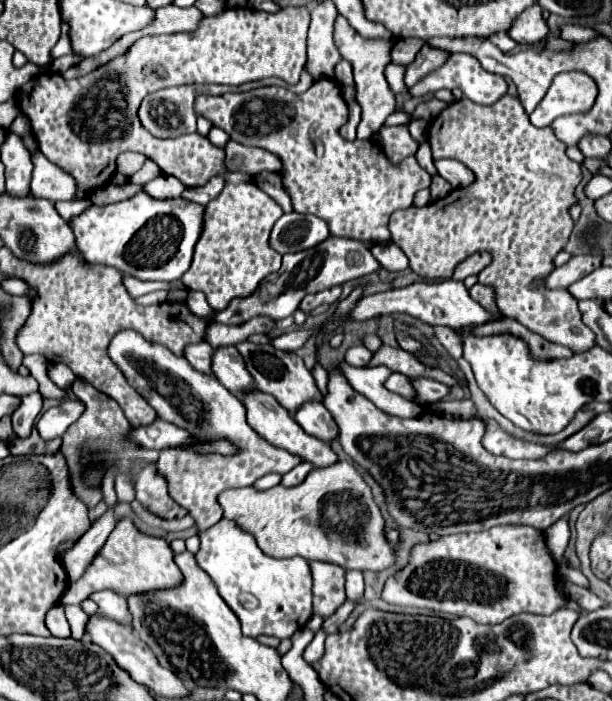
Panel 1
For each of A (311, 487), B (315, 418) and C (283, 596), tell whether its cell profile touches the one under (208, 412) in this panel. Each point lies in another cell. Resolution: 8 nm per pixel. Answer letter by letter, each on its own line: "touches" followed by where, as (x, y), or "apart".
A: touches (224, 491)
B: apart
C: touches (211, 526)

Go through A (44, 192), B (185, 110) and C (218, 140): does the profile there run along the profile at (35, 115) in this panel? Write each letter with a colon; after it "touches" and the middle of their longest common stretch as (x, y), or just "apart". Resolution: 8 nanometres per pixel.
A: touches (63, 169)
B: touches (154, 92)
C: touches (213, 143)

